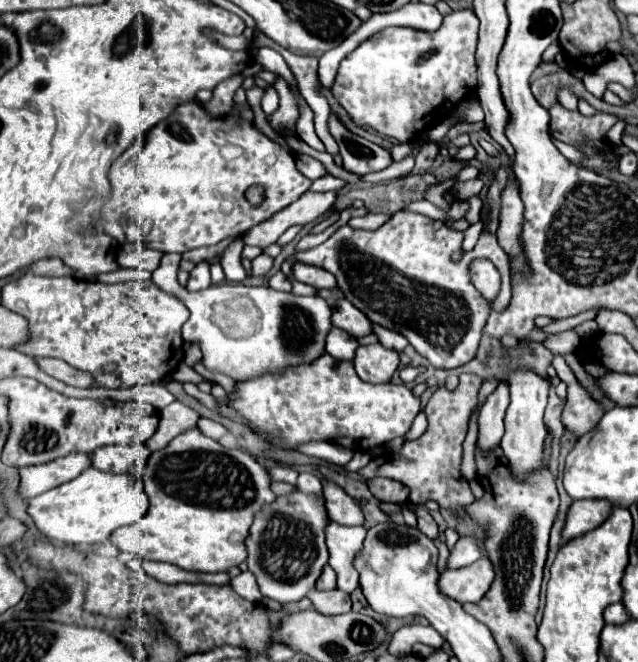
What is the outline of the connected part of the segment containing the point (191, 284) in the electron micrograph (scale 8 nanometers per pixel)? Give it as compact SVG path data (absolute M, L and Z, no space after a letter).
M200 262L196 264L196 268L190 272L190 280L188 280L188 290L200 290L202 286L210 286L210 270L208 270L208 262Z

